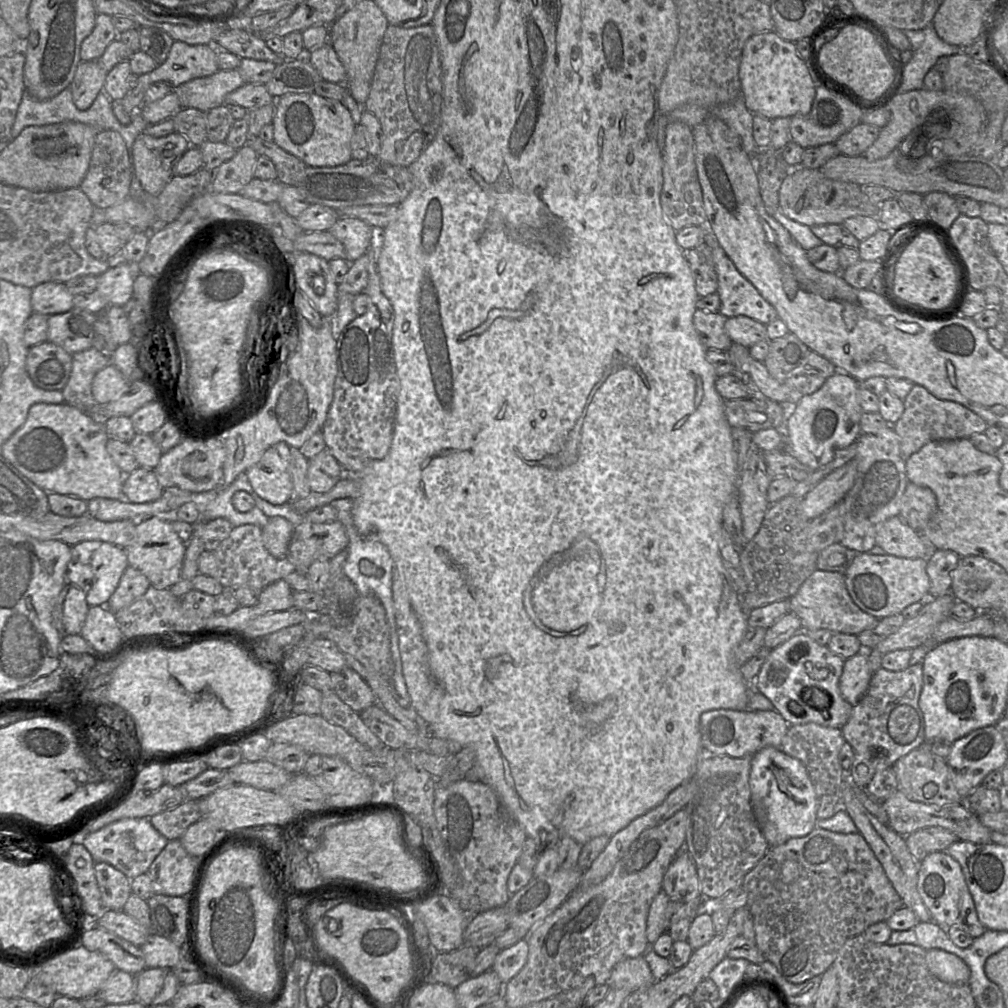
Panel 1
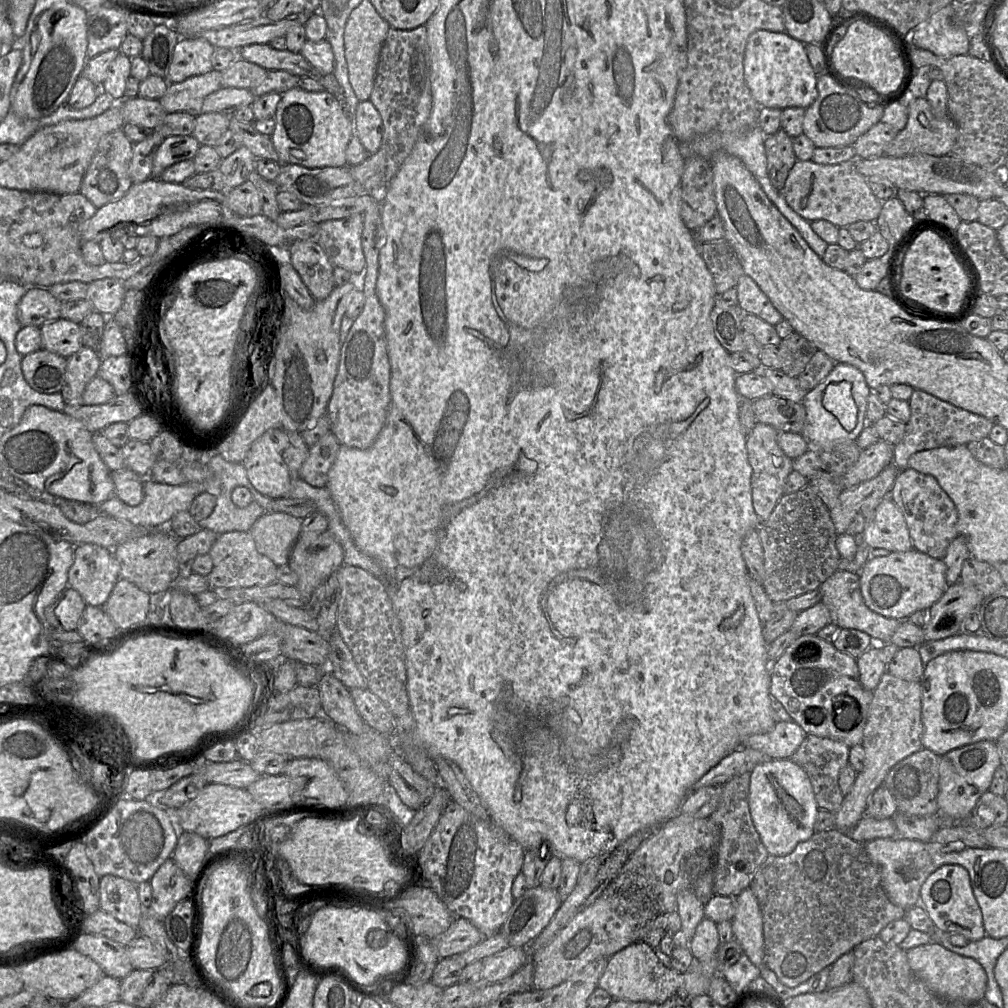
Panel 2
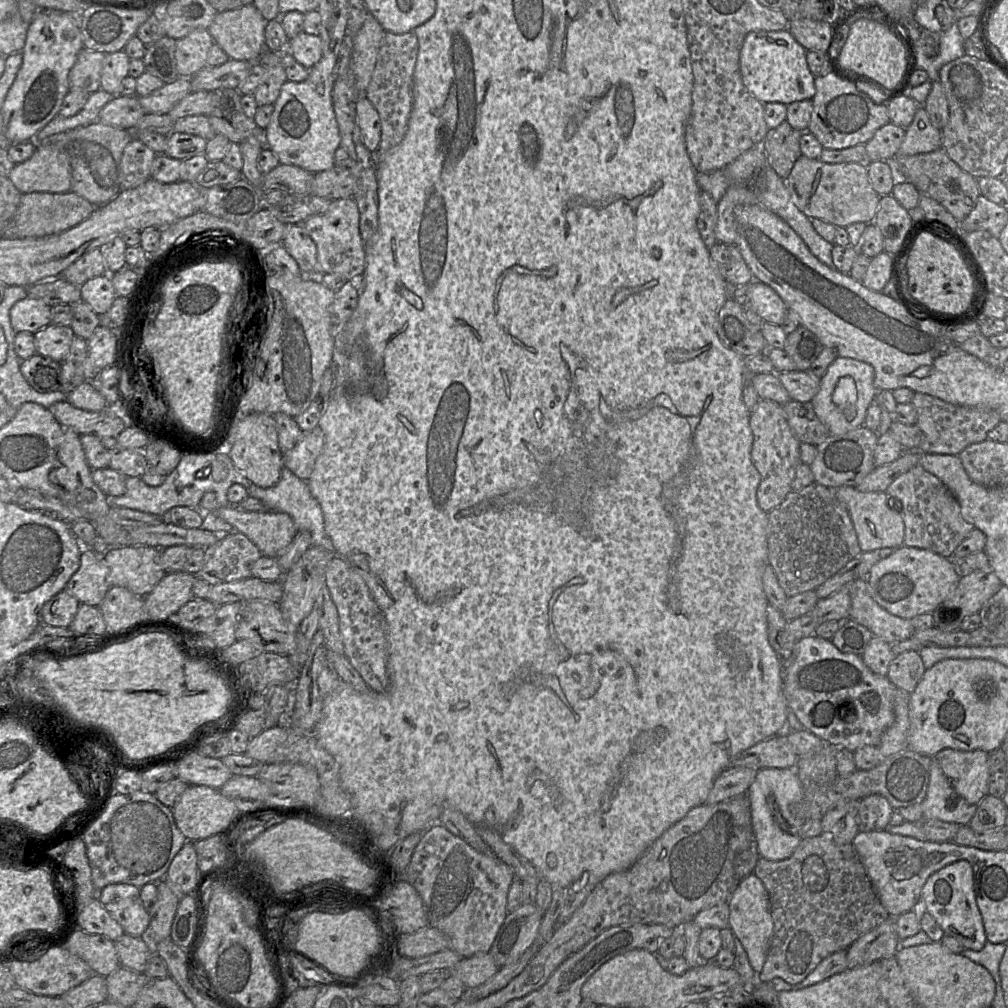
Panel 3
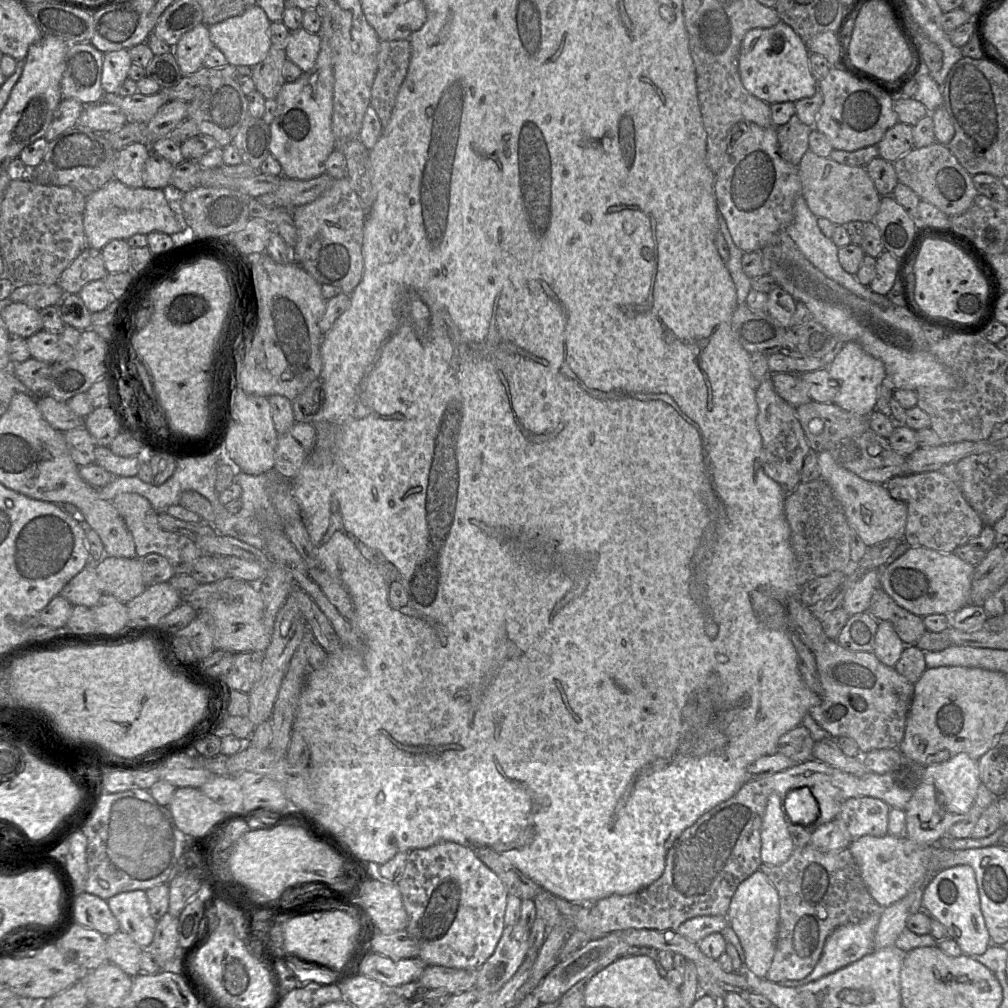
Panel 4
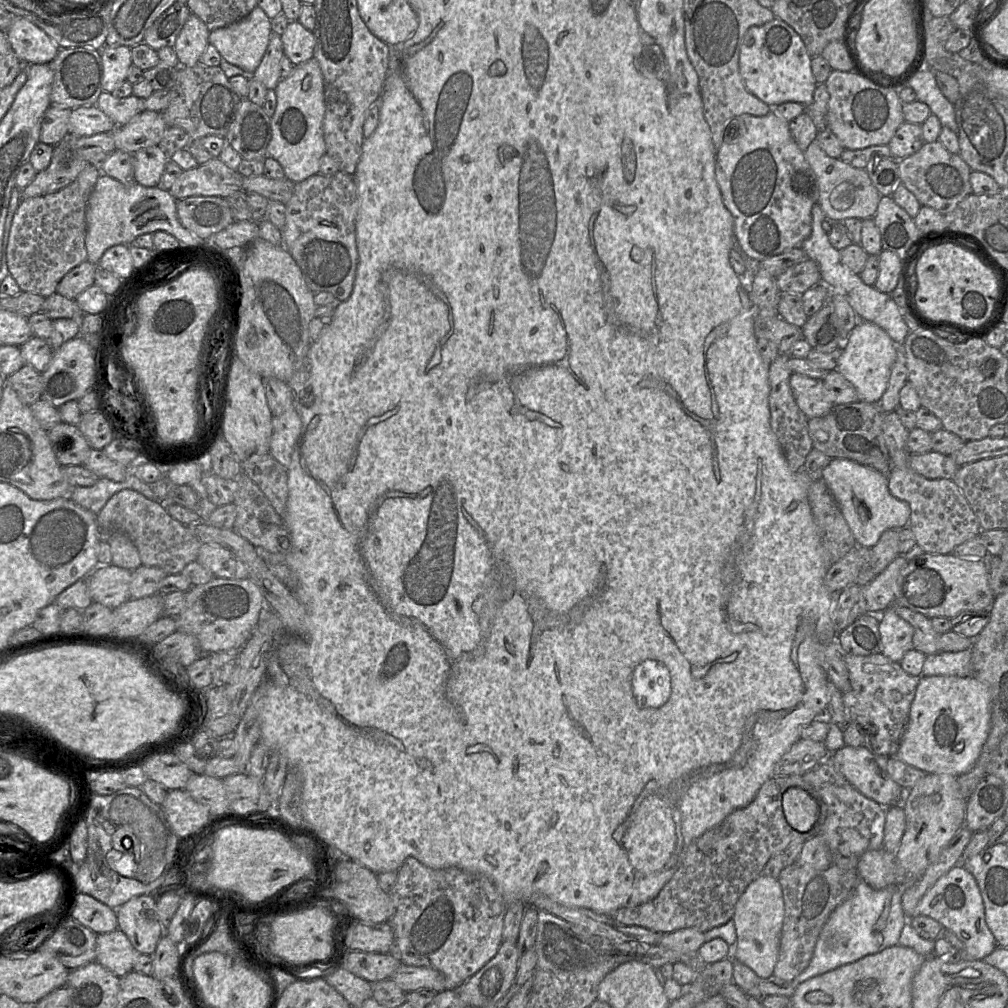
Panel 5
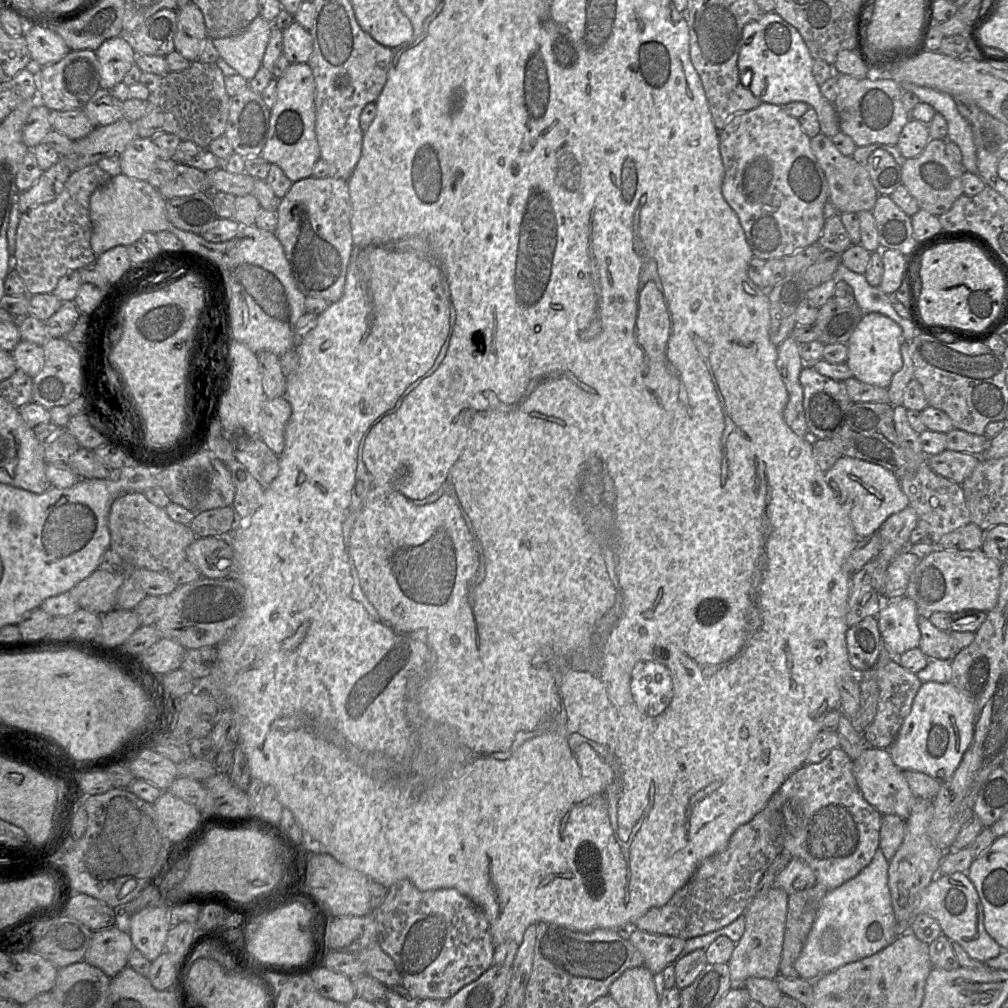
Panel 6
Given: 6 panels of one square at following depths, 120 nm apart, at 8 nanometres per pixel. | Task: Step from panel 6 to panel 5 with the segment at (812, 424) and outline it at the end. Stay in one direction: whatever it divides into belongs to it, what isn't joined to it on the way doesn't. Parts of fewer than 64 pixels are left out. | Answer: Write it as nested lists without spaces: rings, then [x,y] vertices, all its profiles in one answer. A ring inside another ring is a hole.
[[[792,373],[790,386],[797,405],[808,419],[824,416],[835,406],[822,379]]]

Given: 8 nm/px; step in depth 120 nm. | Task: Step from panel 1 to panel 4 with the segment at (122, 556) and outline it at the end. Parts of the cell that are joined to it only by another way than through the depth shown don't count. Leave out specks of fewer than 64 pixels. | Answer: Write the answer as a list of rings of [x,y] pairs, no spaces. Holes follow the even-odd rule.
[[[90,559],[84,569],[64,586],[59,595],[73,606],[93,608],[103,595],[96,573],[96,561]]]

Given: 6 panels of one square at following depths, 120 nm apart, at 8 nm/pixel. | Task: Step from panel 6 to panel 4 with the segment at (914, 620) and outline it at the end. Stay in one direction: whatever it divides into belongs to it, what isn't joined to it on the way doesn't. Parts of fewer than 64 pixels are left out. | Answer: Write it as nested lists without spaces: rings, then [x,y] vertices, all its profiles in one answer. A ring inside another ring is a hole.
[[[878,621],[873,653],[880,662],[888,667],[894,667],[905,647],[890,621]]]

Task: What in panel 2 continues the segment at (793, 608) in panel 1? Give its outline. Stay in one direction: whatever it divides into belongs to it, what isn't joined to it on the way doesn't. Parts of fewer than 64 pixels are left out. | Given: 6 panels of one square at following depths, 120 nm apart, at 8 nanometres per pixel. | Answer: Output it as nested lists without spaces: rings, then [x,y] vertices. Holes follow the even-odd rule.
[[[837,570],[819,587],[821,602],[828,608],[831,623],[839,628],[856,629],[867,633],[876,643],[890,643],[890,639],[897,630],[901,621],[884,617],[872,611],[864,602],[860,590],[859,573]]]

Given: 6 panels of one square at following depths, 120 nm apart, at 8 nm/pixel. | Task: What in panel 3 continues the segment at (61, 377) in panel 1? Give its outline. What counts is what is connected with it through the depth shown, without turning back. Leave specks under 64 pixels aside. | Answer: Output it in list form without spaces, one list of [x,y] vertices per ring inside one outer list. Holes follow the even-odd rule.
[[[36,353],[21,360],[20,371],[29,385],[39,393],[57,391],[60,388],[61,365],[49,357]]]

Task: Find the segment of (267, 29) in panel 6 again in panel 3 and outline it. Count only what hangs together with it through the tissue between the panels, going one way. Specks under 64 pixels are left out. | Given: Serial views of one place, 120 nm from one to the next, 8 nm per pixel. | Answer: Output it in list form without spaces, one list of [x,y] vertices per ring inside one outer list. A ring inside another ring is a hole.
[[[249,4],[218,12],[207,30],[230,59],[255,63],[268,51],[265,47],[267,23],[261,12]]]

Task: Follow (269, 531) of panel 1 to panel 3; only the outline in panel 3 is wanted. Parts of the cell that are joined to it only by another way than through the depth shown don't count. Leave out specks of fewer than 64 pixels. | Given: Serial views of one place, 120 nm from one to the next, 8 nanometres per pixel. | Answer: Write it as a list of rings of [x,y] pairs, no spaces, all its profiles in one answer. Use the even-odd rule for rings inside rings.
[[[233,505],[215,511],[220,519],[245,535],[263,556],[276,559],[295,538],[292,518],[280,512],[245,512]]]

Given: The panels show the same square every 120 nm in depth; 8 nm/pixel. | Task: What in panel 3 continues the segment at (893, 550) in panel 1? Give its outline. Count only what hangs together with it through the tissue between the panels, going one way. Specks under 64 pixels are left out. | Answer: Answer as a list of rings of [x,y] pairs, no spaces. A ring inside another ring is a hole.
[[[852,486],[835,489],[836,498],[845,505],[863,552],[882,548],[897,549],[904,545],[905,525],[900,506],[884,492],[861,492]]]

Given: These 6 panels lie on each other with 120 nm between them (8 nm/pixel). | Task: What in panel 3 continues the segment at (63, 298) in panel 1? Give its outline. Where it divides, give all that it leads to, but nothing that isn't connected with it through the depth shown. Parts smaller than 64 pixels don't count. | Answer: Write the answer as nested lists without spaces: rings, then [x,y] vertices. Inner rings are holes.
[[[26,297],[16,302],[10,310],[11,325],[16,333],[37,331],[51,323],[51,306],[40,299]]]

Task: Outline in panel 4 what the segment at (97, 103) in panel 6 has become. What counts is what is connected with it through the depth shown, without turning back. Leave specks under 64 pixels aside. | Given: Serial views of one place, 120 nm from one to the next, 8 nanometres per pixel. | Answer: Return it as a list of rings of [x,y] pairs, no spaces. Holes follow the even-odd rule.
[[[160,89],[152,95],[143,95],[139,92],[130,96],[119,96],[116,93],[104,94],[103,100],[121,109],[127,122],[148,123],[168,102],[168,97],[166,91]]]

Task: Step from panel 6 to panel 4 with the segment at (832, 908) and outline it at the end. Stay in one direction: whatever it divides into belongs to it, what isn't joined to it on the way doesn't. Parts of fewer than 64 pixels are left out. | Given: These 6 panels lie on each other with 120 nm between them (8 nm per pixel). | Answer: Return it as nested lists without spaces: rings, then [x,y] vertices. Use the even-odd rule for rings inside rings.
[[[877,906],[877,908],[865,920],[862,920],[859,923],[845,924],[835,928],[827,937],[822,954],[810,974],[801,980],[783,980],[778,984],[783,987],[805,985],[825,975],[833,973],[874,951],[874,933],[883,909],[882,906]]]

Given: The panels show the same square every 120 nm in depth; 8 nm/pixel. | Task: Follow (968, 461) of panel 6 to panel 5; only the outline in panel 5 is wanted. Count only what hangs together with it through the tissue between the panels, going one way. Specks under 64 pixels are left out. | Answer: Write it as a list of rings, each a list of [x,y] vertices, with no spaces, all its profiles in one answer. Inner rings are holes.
[[[930,451],[911,455],[910,466],[918,474],[928,479],[953,479],[959,466],[951,456]]]

